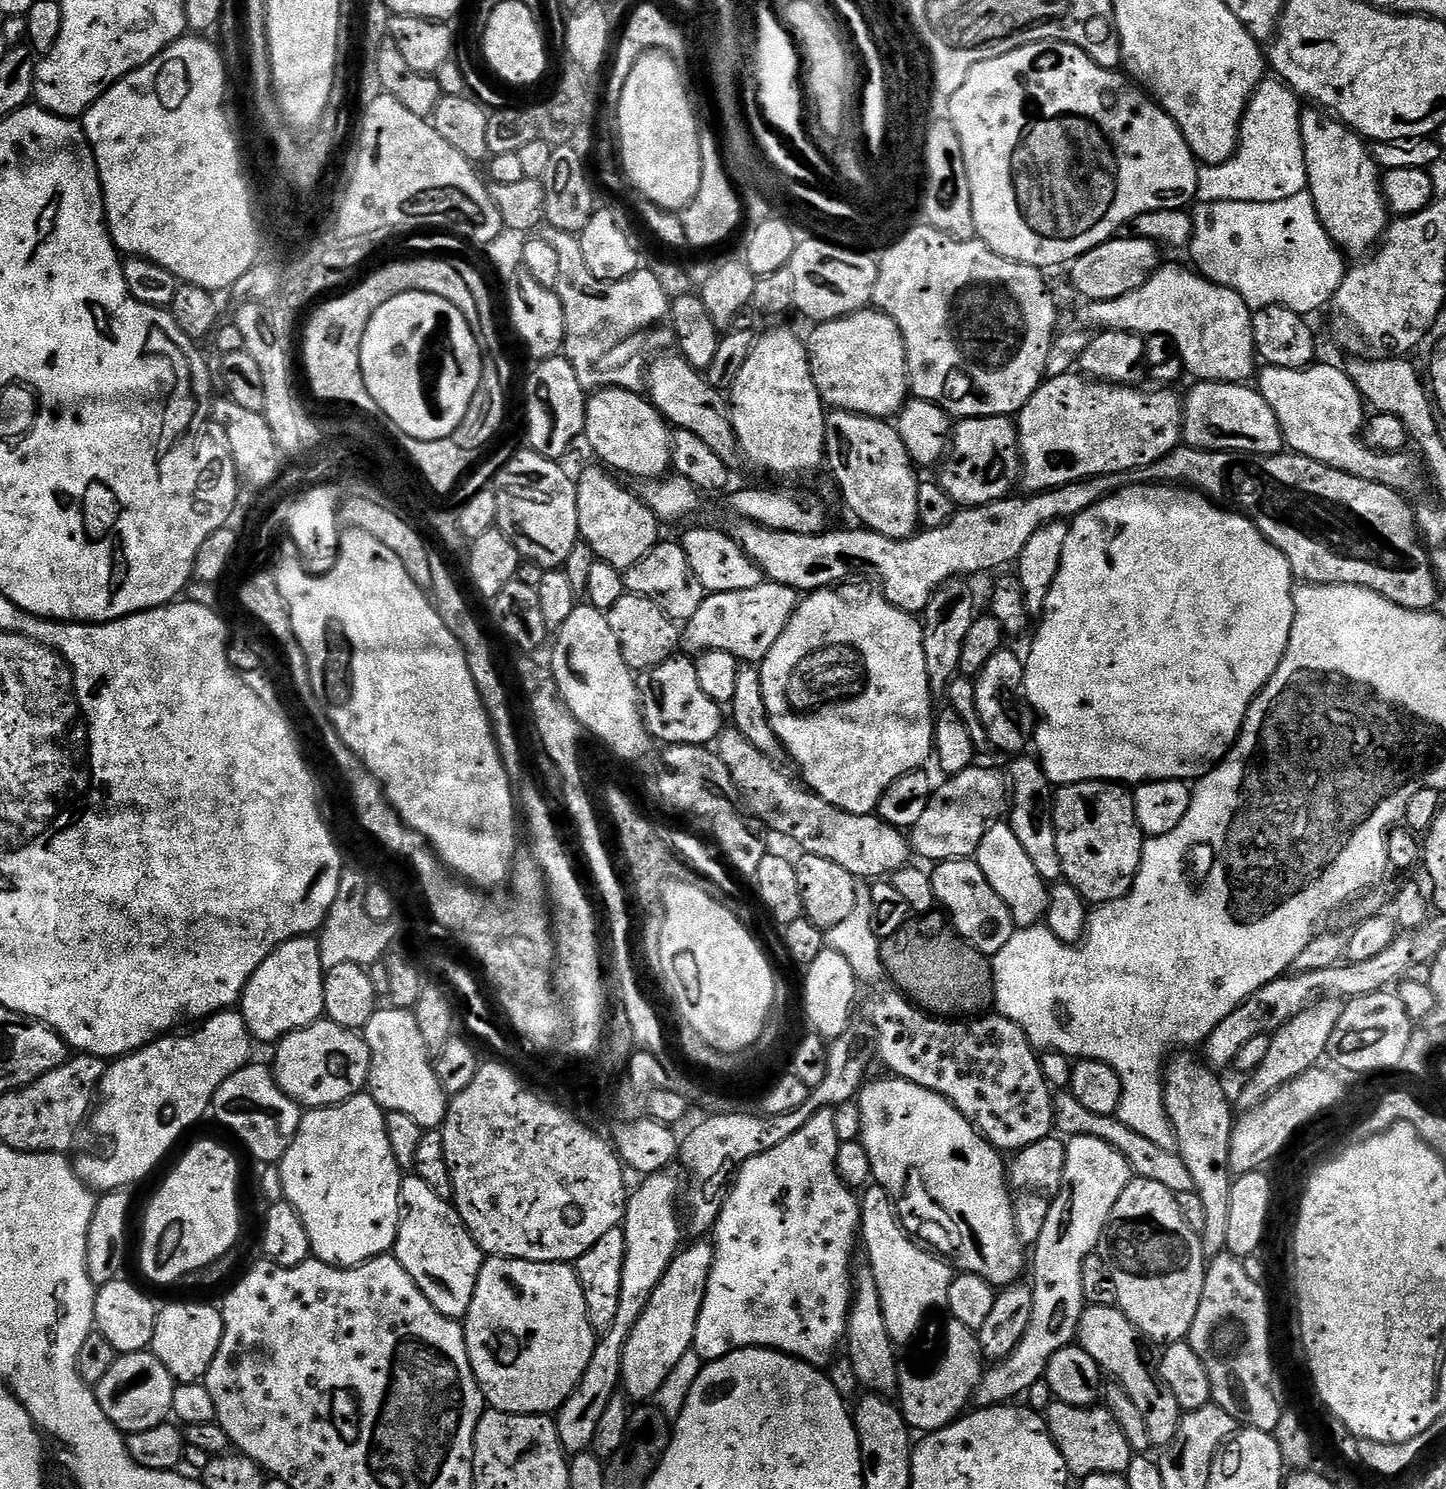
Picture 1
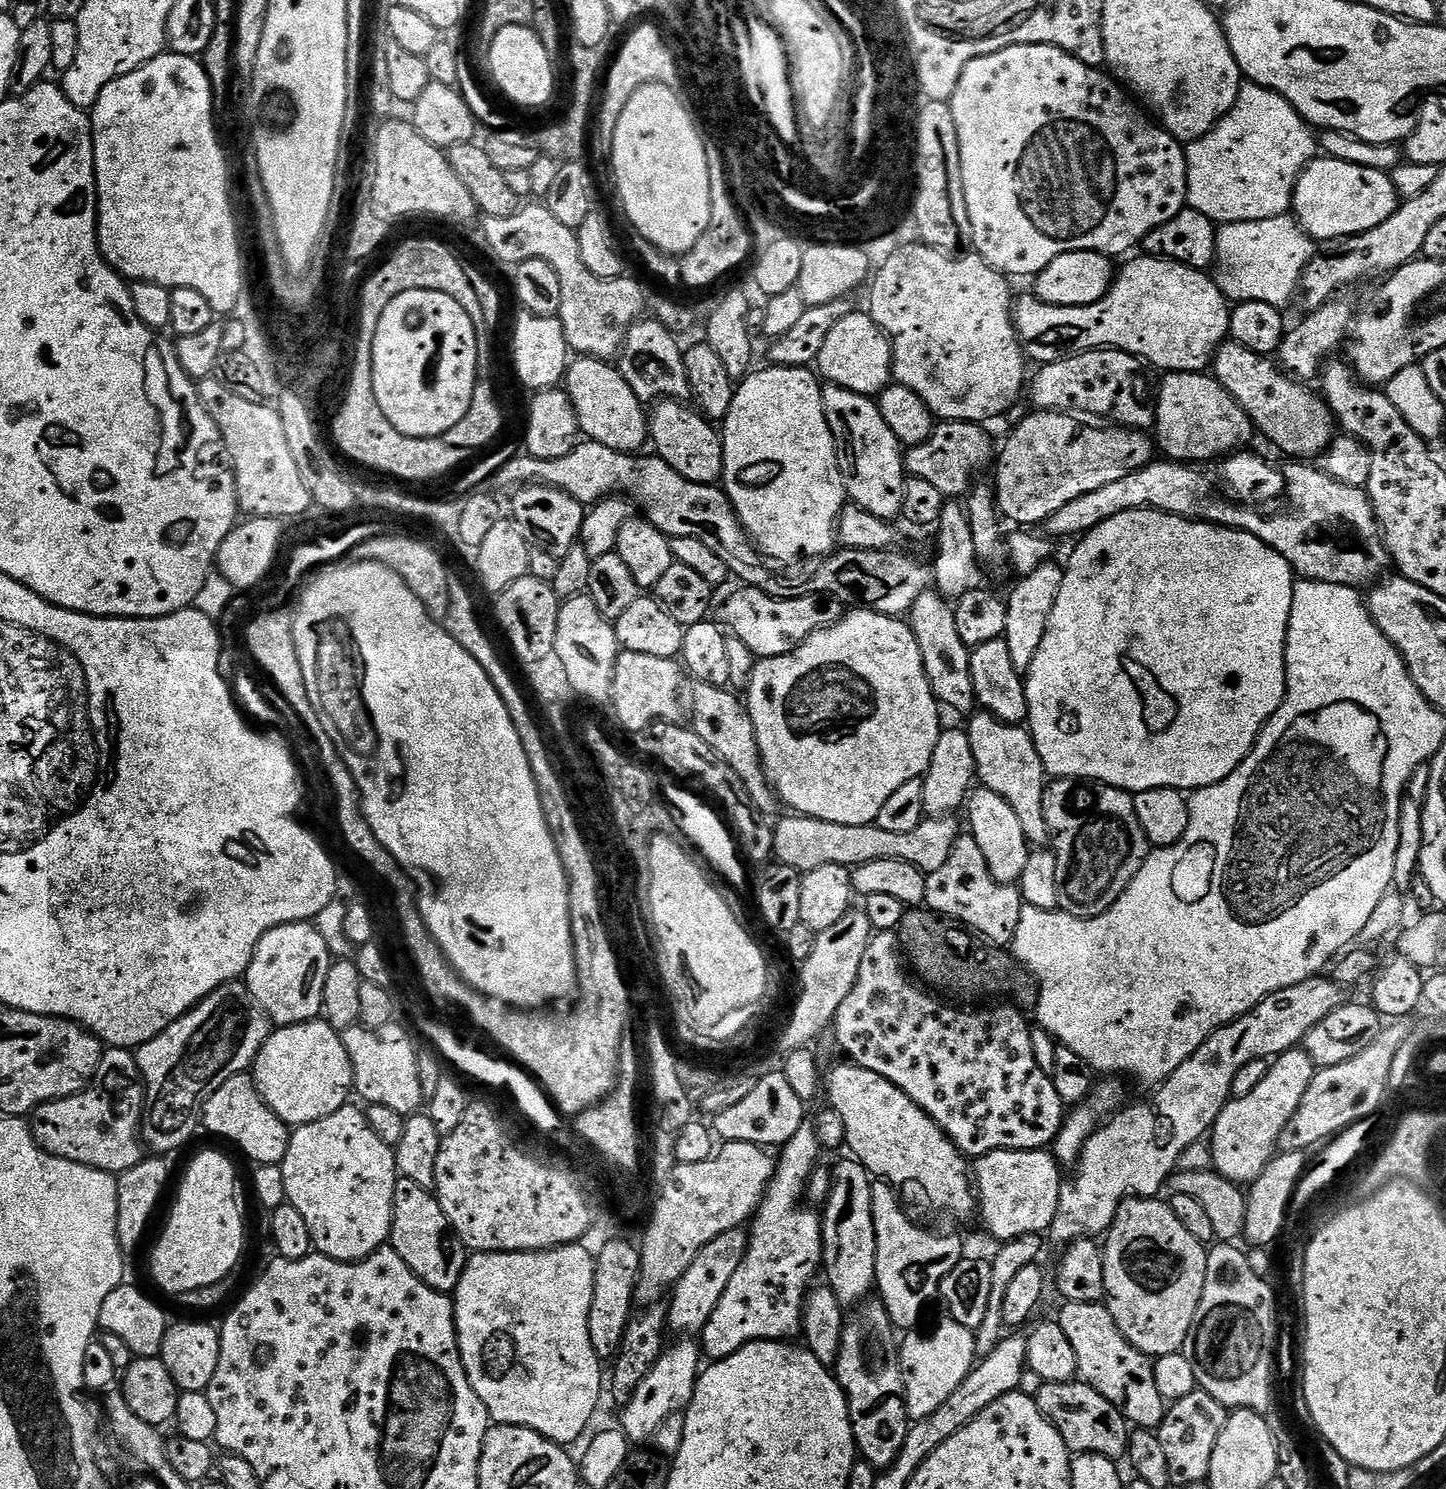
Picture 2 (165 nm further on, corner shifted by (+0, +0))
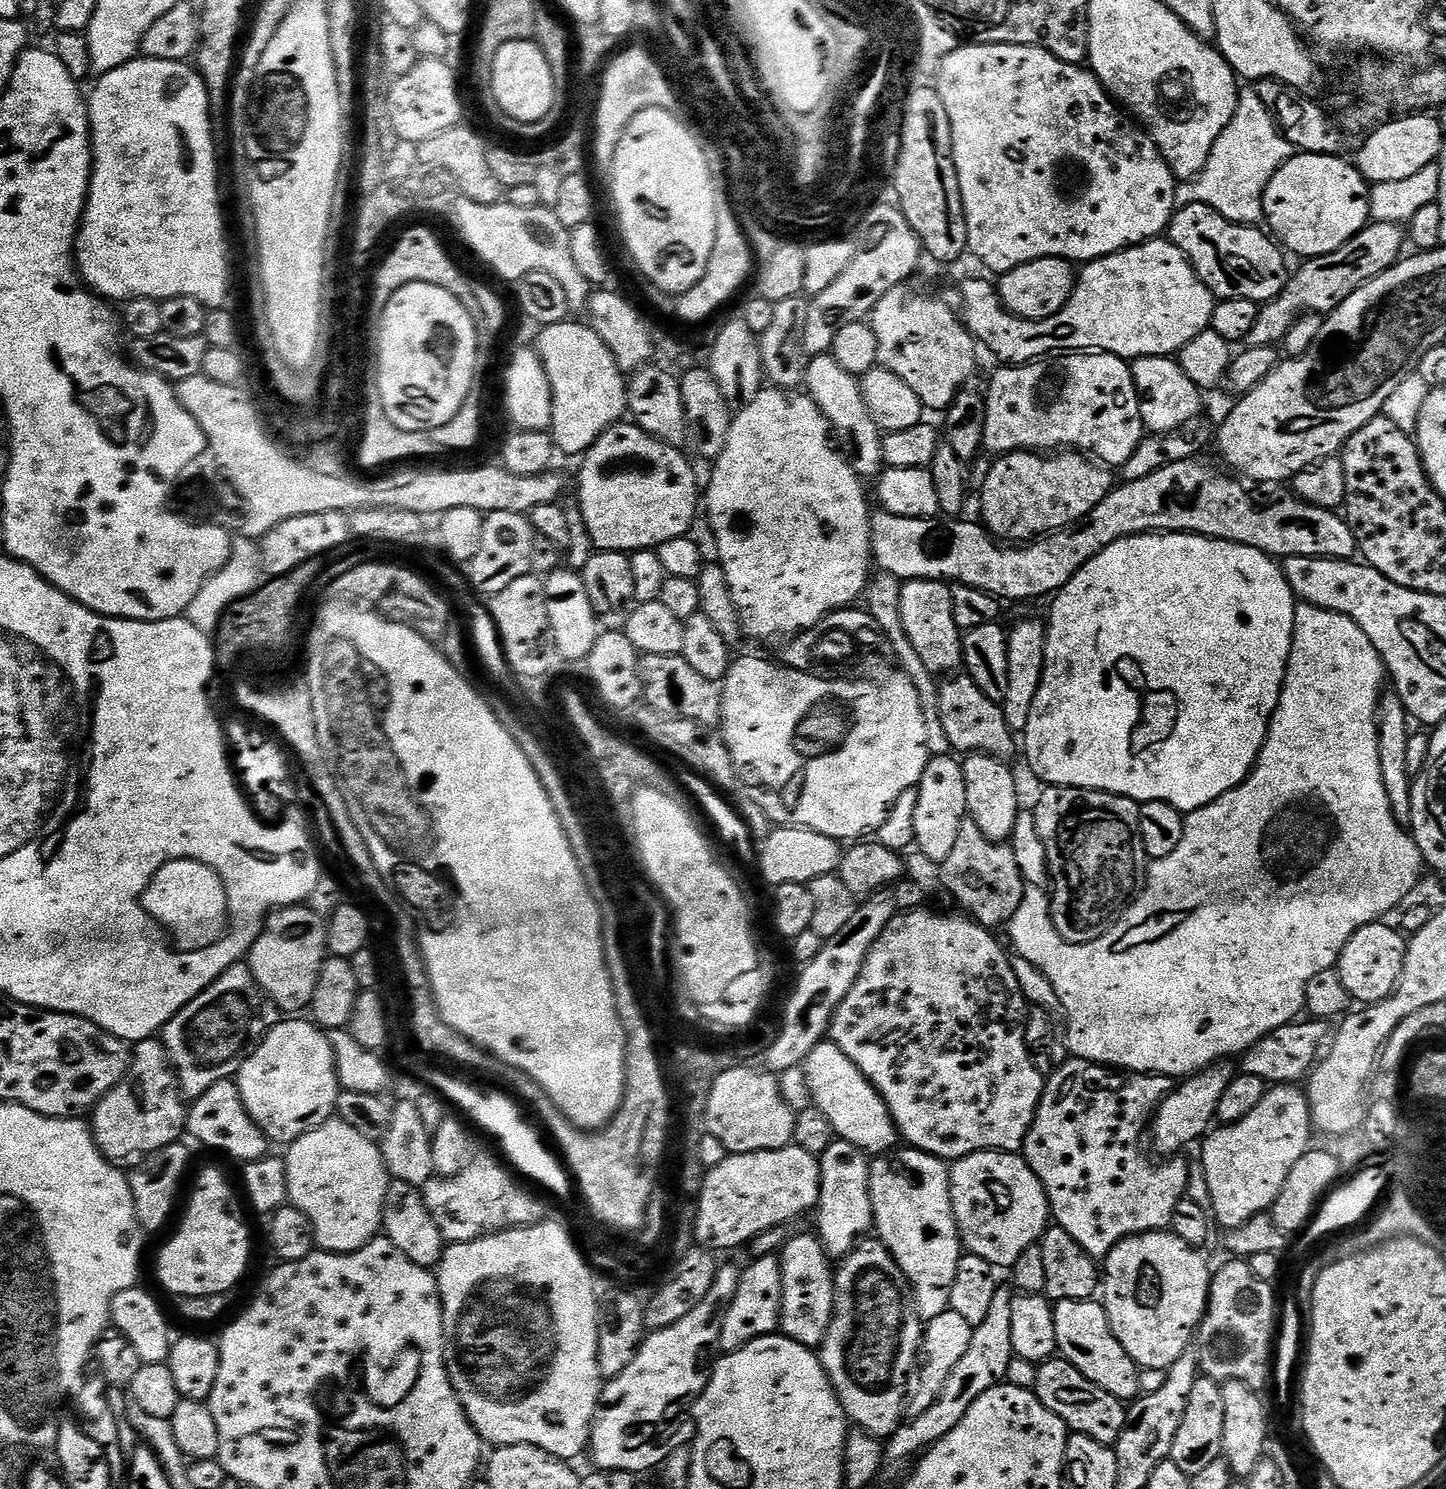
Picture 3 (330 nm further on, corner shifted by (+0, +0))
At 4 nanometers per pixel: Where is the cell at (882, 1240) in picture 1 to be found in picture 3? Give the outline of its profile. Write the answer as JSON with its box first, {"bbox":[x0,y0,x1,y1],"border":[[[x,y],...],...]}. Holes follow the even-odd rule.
{"bbox":[870,1146,962,1321],"border":[[[907,1146],[871,1161],[870,1194],[874,1232],[898,1262],[912,1289],[921,1321],[949,1311],[950,1290],[962,1255],[960,1231],[952,1209],[949,1165],[938,1156]]]}

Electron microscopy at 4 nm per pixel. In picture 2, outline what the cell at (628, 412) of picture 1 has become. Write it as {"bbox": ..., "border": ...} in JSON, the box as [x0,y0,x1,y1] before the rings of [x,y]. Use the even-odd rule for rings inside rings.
{"bbox":[566,356,649,454],"border":[[[581,356],[575,362],[569,363],[566,391],[576,406],[576,423],[585,437],[594,442],[608,444],[610,450],[633,454],[641,451],[640,444],[649,443],[648,412],[640,412],[642,401],[632,395],[622,374],[609,361]]]}

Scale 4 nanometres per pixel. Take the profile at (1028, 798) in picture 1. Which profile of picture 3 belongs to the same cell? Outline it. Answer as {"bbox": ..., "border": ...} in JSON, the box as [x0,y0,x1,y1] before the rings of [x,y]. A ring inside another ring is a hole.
{"bbox":[937,674,1018,758],"border":[[[952,674],[945,680],[937,690],[937,710],[952,750],[964,752],[963,754],[987,754],[997,758],[1009,758],[1008,756],[1018,752],[1017,737],[1010,726],[1006,726],[1004,709],[997,701],[986,698],[986,694],[982,694],[982,690],[978,690],[976,683],[966,674]]]}

